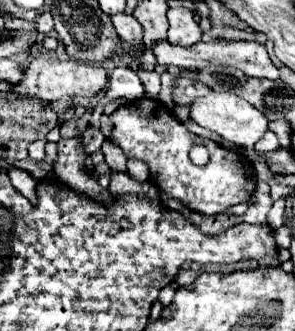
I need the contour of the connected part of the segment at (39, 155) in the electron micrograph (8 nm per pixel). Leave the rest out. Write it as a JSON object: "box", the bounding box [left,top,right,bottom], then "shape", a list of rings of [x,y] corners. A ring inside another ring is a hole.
{"box":[30,139,46,163],"shape":[[[38,139],[38,141],[34,141],[32,145],[30,145],[30,159],[34,159],[36,163],[42,163],[44,159],[46,159],[46,139]]]}

